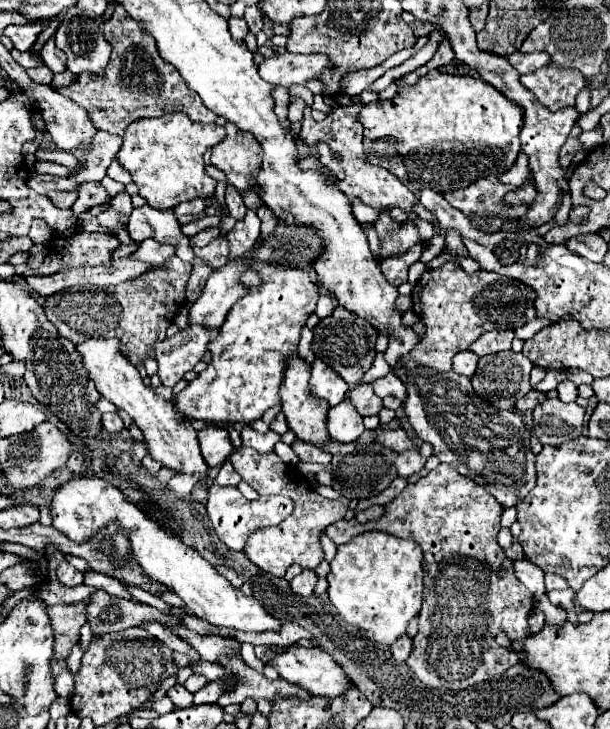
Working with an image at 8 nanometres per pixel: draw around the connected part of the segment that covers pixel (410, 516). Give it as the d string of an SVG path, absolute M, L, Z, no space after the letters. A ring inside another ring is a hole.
M439 464L427 476L423 476L415 484L407 484L407 488L385 506L385 516L371 524L359 524L353 520L339 520L325 530L325 534L337 544L349 542L353 536L369 530L381 530L387 534L395 534L399 538L413 538L423 550L423 570L425 570L425 592L423 592L423 608L419 612L419 632L413 638L413 650L407 658L407 666L417 674L417 678L429 688L443 690L463 690L467 686L479 684L483 680L501 676L507 668L519 662L519 652L511 648L503 648L495 642L495 634L505 630L509 640L523 640L529 634L527 616L533 608L531 592L515 578L513 560L509 560L503 548L497 544L497 532L501 528L501 504L487 494L487 490L475 484L471 478L461 476L455 466ZM505 568L505 576L497 572Z

